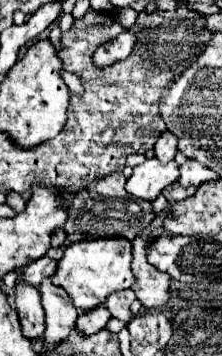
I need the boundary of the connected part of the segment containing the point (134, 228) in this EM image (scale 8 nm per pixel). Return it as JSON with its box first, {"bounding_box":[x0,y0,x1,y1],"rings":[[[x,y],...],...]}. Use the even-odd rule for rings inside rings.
{"bounding_box":[63,172,155,244],"rings":[[[113,172],[111,176],[105,176],[99,180],[99,184],[91,184],[91,188],[83,188],[83,192],[77,192],[71,212],[67,218],[67,224],[63,230],[67,232],[67,244],[83,240],[83,238],[127,238],[133,240],[151,220],[155,218],[153,202],[151,200],[139,200],[131,196],[125,190],[127,178],[125,174]]]}

